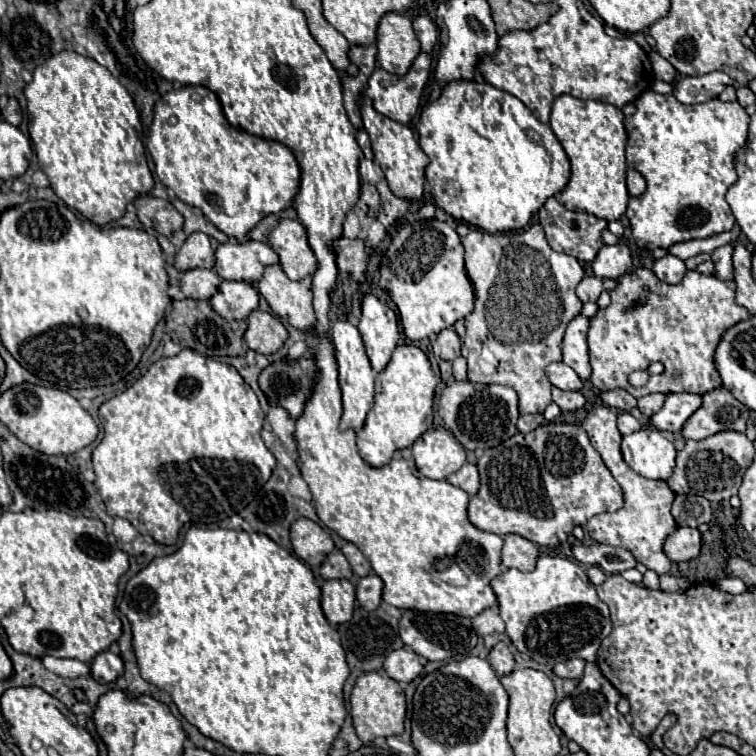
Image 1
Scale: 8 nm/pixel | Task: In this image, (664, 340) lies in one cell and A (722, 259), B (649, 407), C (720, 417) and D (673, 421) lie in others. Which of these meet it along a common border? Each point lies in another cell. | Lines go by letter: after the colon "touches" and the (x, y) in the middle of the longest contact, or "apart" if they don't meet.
A: touches (721, 279)
B: touches (652, 392)
C: touches (712, 389)
D: touches (685, 392)

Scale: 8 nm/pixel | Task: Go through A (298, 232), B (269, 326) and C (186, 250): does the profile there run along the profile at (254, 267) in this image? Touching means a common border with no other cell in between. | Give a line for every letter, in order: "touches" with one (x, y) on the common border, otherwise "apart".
A: touches (274, 251)
B: apart
C: touches (215, 256)

